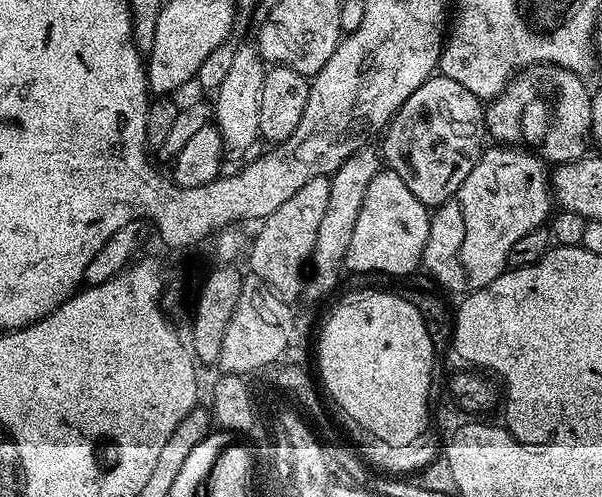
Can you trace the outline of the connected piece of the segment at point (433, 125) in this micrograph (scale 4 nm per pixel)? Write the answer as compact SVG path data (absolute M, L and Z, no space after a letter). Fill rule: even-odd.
M432 74L396 110L382 136L381 156L386 167L396 172L422 204L438 206L456 192L465 178L469 178L469 170L477 166L485 150L485 104L469 94L461 82Z

